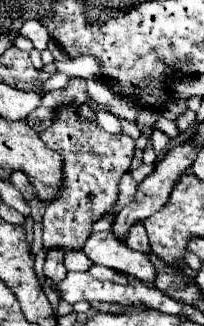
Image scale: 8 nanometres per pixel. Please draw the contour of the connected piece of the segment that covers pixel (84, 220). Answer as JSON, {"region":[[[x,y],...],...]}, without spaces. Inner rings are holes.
{"region":[[[73,104],[59,106],[55,110],[53,124],[39,132],[39,136],[51,150],[63,156],[61,192],[45,206],[43,212],[43,246],[81,250],[91,234],[91,224],[111,210],[117,200],[119,180],[129,172],[135,154],[135,140],[125,134],[107,134],[103,128],[97,128],[95,122],[81,118]]]}

